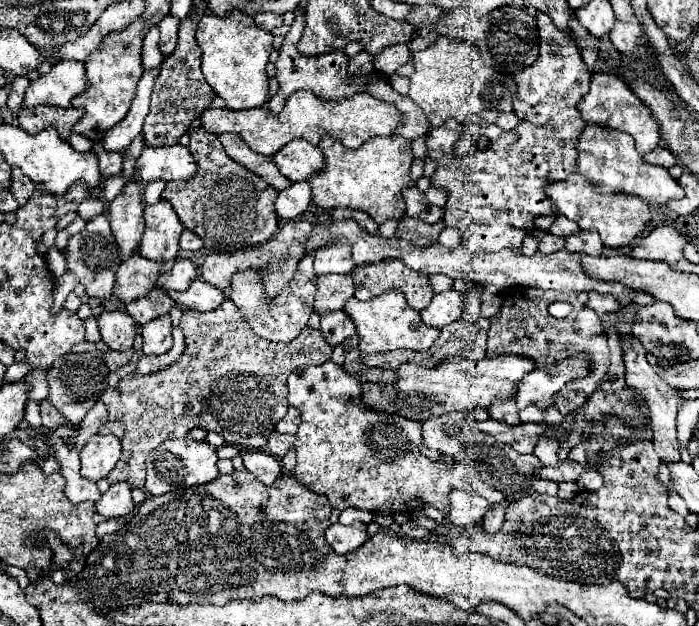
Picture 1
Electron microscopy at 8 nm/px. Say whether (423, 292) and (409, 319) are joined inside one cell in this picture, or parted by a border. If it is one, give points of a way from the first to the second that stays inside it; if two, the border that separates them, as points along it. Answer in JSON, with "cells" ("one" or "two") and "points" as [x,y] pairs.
{"cells":"two","points":[[354,297],[362,301],[369,301],[381,294],[385,294],[390,289],[398,290],[406,296],[411,308],[420,311]]}

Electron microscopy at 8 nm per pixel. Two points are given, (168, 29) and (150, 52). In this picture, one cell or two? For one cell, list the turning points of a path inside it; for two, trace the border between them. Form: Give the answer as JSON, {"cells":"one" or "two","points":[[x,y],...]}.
{"cells":"two","points":[[158,25],[158,29],[160,30],[160,40],[158,47],[161,51],[161,54],[164,57]]}

